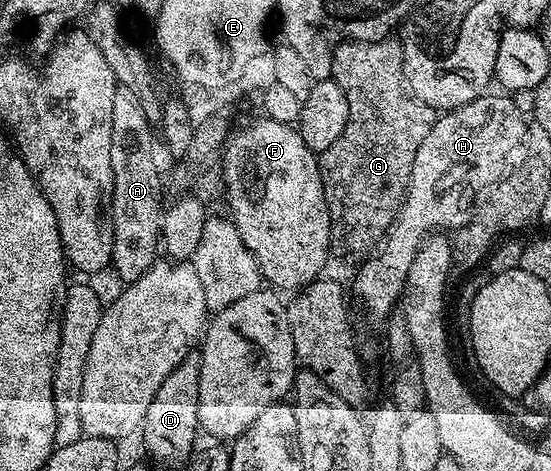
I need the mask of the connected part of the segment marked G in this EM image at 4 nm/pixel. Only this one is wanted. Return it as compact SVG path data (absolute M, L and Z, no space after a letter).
M387 37L385 39L343 41L334 49L332 69L330 70L334 82L340 85L340 89L344 89L344 97L348 97L348 125L344 125L344 133L340 133L340 137L336 137L336 141L332 141L332 145L328 145L328 149L321 152L322 188L324 189L324 197L330 214L330 226L336 232L337 242L339 239L348 250L362 251L361 253L373 251L374 244L384 237L384 233L392 225L392 221L402 204L402 198L405 197L408 189L408 181L412 173L412 161L416 161L416 149L420 149L420 144L424 142L424 137L428 136L428 131L432 129L436 120L434 108L427 105L427 103L421 103L419 99L415 99L410 94L406 86L406 77L402 73L402 45L401 42L394 40L393 43L392 40L393 38Z

